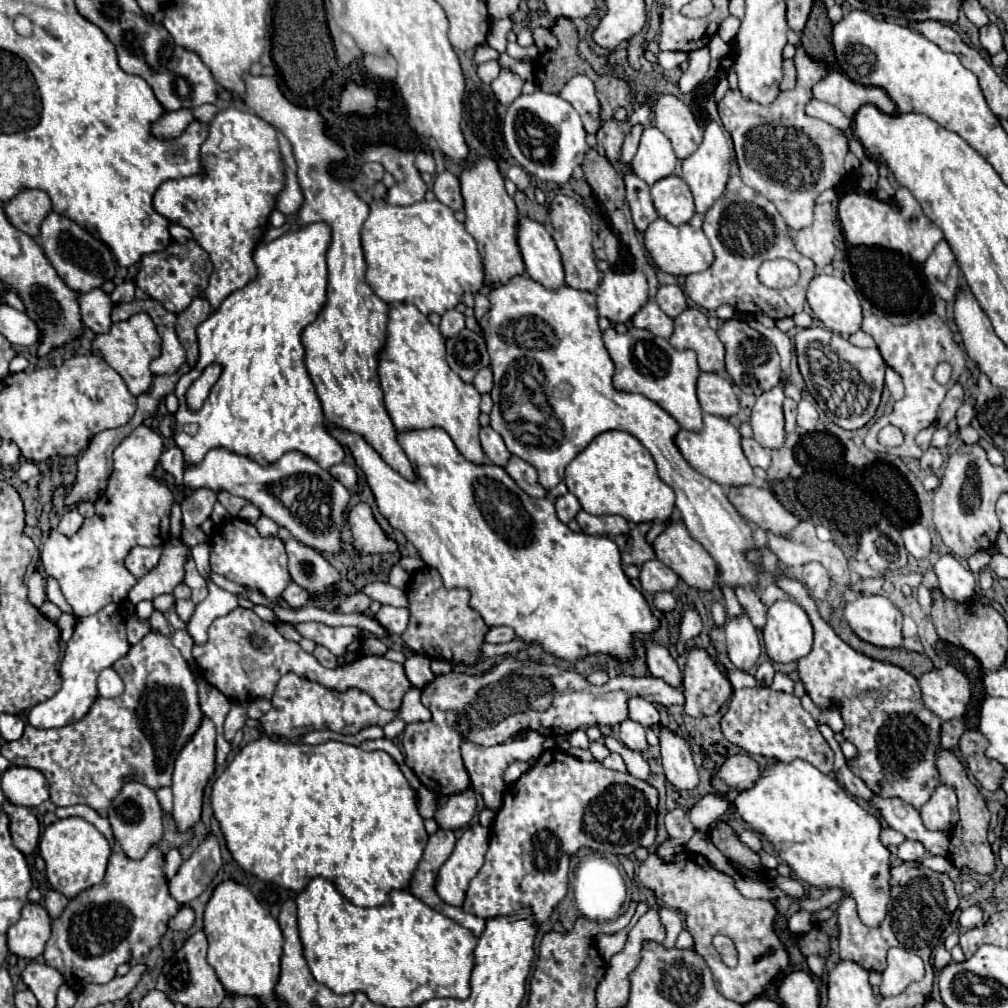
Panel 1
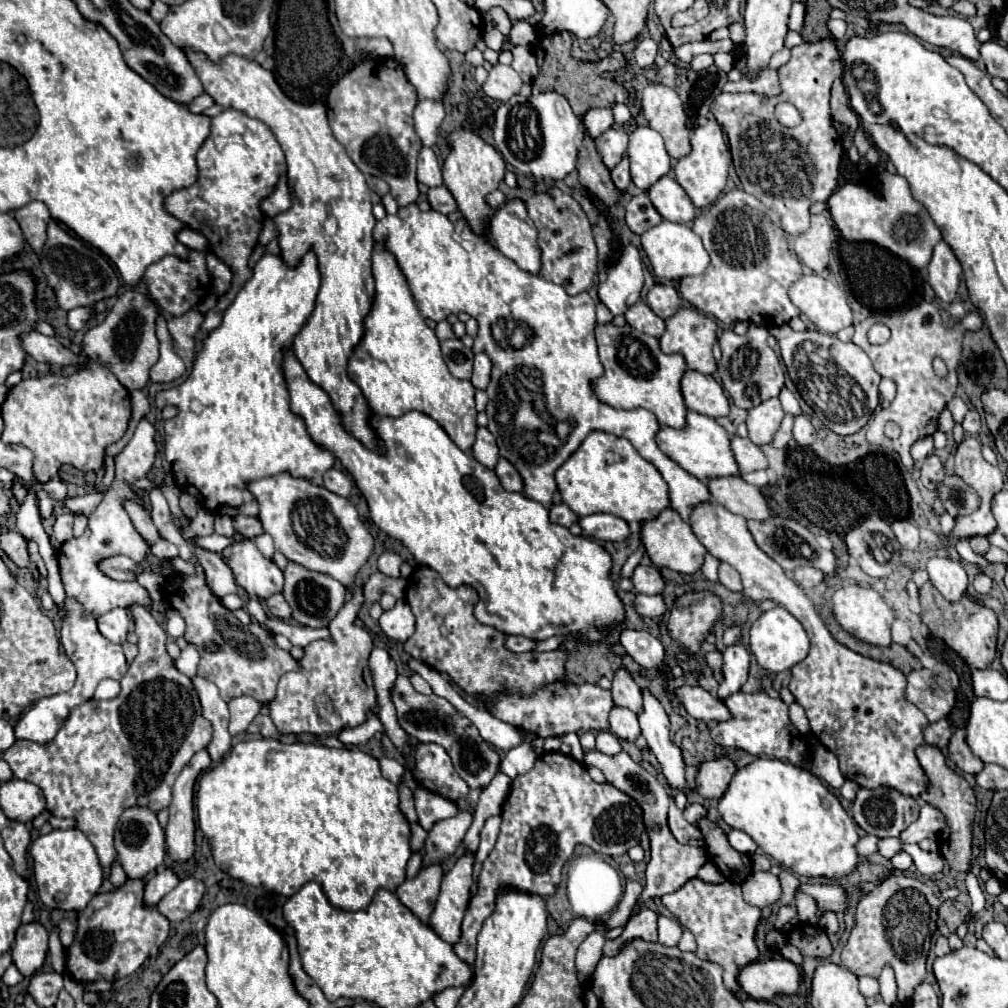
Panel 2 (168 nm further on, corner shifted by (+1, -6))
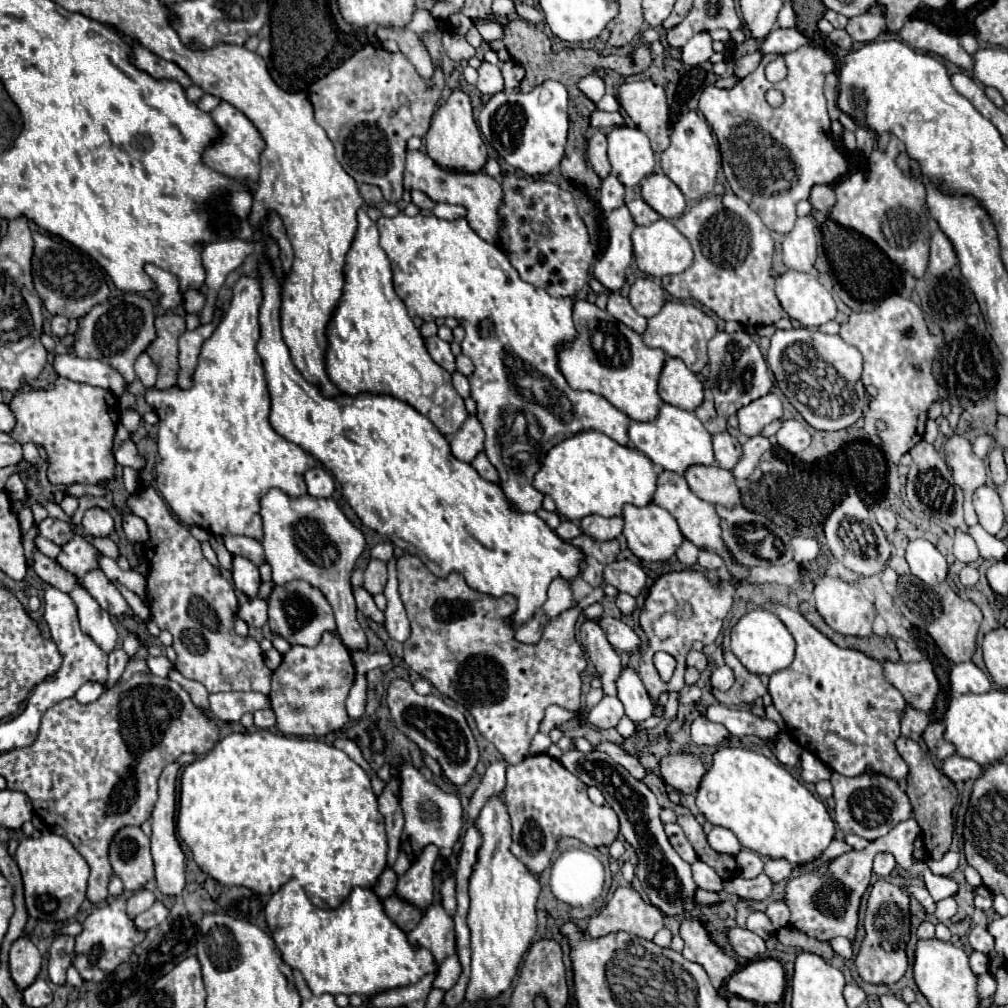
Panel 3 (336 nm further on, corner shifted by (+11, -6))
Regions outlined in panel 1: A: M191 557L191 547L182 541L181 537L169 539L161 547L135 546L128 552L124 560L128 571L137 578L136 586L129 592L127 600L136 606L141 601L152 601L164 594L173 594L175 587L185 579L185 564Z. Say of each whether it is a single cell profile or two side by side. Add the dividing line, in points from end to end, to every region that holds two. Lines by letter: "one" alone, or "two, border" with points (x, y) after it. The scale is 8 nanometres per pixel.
A: two, border (163, 548), (157, 563), (137, 580)

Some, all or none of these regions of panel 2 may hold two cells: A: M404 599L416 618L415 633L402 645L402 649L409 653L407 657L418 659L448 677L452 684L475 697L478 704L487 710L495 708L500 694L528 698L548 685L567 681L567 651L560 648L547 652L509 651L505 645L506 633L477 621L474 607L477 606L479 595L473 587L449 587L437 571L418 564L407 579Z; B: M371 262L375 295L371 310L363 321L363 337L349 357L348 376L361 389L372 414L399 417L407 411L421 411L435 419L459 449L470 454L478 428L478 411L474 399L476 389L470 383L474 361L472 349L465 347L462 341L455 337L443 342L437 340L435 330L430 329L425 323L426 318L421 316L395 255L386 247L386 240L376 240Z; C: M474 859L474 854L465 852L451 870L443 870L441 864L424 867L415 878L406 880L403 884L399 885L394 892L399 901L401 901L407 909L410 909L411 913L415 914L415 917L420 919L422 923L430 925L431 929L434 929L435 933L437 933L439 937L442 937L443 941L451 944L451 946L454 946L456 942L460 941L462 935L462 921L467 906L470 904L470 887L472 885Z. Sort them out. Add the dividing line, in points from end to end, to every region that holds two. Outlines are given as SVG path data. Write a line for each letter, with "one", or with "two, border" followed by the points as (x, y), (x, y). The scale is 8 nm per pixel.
A: one
B: two, border (440, 342), (439, 347), (446, 368), (456, 378), (469, 380)
C: two, border (445, 871), (440, 880), (438, 894), (427, 923)

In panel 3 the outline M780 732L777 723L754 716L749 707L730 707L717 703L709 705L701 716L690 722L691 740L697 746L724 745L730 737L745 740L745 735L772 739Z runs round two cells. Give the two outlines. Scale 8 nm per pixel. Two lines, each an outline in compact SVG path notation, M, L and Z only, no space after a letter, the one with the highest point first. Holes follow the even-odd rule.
M719 702L709 705L703 714L709 721L725 726L732 737L743 740L745 735L757 735L757 740L772 739L780 732L777 723L752 715L749 707L730 707Z
M704 714L690 722L691 740L697 746L724 745L732 736L725 726L709 721Z

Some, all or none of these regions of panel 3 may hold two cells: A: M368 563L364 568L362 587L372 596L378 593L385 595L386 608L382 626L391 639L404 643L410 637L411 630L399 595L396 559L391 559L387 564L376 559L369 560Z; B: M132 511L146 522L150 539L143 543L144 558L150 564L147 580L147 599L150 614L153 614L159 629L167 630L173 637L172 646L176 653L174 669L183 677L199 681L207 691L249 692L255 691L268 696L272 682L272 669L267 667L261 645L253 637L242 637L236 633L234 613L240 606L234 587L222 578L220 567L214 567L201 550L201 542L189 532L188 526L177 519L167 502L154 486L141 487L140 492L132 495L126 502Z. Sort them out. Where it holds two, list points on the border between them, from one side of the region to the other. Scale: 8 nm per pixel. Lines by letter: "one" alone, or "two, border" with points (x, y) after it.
A: two, border (386, 564), (387, 578), (383, 589), (384, 593)
B: one

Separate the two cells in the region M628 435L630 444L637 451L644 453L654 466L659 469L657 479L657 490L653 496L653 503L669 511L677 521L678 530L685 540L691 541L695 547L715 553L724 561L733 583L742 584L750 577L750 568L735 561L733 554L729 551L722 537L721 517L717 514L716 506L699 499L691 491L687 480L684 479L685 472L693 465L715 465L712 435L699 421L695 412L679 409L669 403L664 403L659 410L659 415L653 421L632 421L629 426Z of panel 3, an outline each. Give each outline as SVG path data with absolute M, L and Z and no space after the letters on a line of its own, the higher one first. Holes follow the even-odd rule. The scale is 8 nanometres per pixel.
M664 403L659 415L653 421L632 421L628 435L630 444L637 451L644 453L659 470L672 471L684 476L693 465L715 465L712 435L699 421L695 412L679 409L669 403Z
M659 470L657 490L655 490L655 496L653 496L653 503L671 513L672 517L677 521L678 530L681 530L685 540L691 541L699 549L710 551L710 553L715 553L715 555L721 557L724 565L727 566L729 573L731 573L733 583L742 584L745 580L748 580L750 568L735 561L733 554L729 551L727 544L725 544L725 540L722 537L721 517L717 514L716 506L699 499L691 491L684 476L677 475L677 473L672 471Z

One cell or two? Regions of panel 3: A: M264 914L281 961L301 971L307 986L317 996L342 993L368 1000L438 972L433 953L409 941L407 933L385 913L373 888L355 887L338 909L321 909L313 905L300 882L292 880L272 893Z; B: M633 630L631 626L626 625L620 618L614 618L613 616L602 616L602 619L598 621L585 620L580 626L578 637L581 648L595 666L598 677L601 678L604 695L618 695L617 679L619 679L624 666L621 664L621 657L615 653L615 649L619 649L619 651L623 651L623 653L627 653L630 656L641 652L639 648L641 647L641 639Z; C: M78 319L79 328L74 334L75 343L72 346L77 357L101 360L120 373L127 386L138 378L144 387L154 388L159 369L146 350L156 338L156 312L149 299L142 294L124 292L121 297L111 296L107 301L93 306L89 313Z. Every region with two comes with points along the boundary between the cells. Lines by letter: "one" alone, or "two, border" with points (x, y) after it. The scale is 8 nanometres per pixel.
A: one
B: two, border (598, 621), (606, 640), (615, 648)
C: two, border (145, 352), (134, 361), (133, 369), (136, 377)

